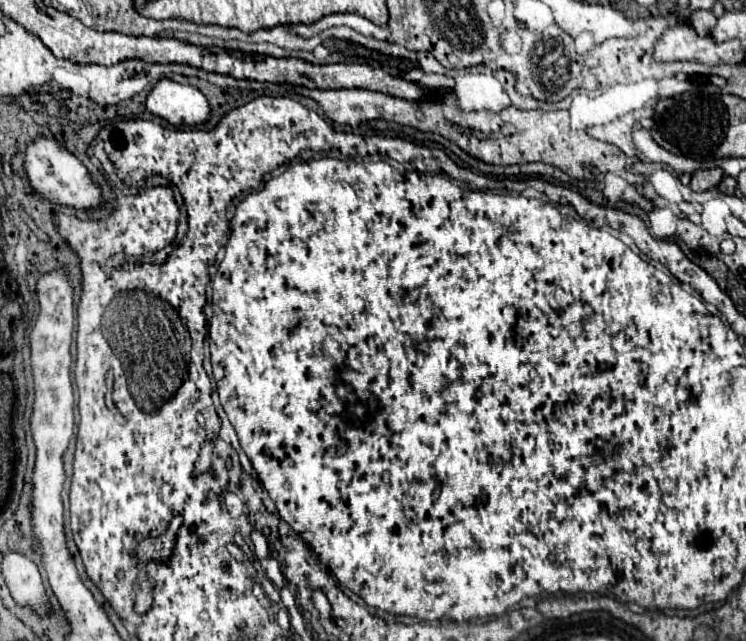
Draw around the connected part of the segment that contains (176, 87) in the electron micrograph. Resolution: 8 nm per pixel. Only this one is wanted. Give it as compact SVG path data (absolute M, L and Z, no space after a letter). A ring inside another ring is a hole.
M168 78L158 80L150 90L146 96L146 108L174 126L200 124L210 118L210 104L198 88L172 82Z

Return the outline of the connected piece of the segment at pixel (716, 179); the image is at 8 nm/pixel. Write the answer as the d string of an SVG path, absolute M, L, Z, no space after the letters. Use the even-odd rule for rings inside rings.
M710 168L710 170L696 170L692 174L692 182L690 182L690 188L694 192L704 192L704 190L710 190L714 186L718 186L722 180L722 170L720 168Z

